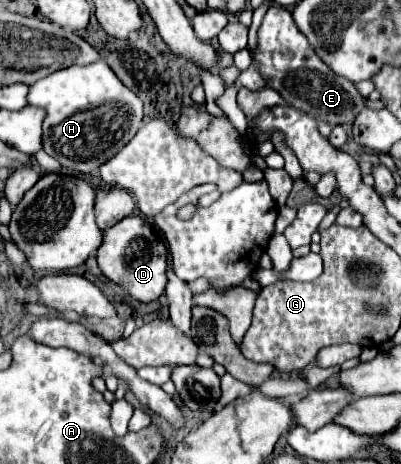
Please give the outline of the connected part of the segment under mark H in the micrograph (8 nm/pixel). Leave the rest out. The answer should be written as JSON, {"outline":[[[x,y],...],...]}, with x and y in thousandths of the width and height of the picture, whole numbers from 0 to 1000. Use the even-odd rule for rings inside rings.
{"outline":[[[249,127],[229,140],[150,149],[75,188],[70,222],[120,239],[110,256],[110,325],[185,373],[234,373],[299,325],[349,278],[359,226]]]}

